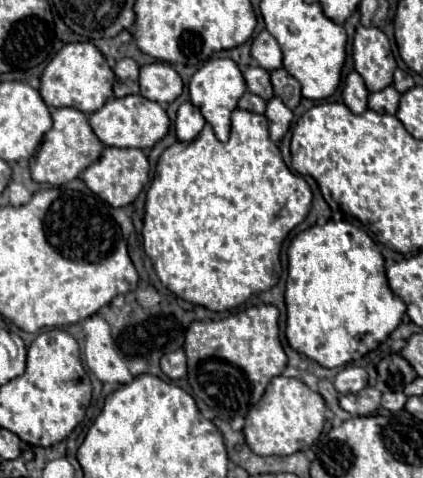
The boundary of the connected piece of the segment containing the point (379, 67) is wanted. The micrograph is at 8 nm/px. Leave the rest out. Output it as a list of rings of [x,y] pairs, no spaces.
[[[359,25],[353,39],[355,71],[363,77],[367,89],[381,91],[393,83],[395,57],[389,47],[389,39],[377,27]]]

